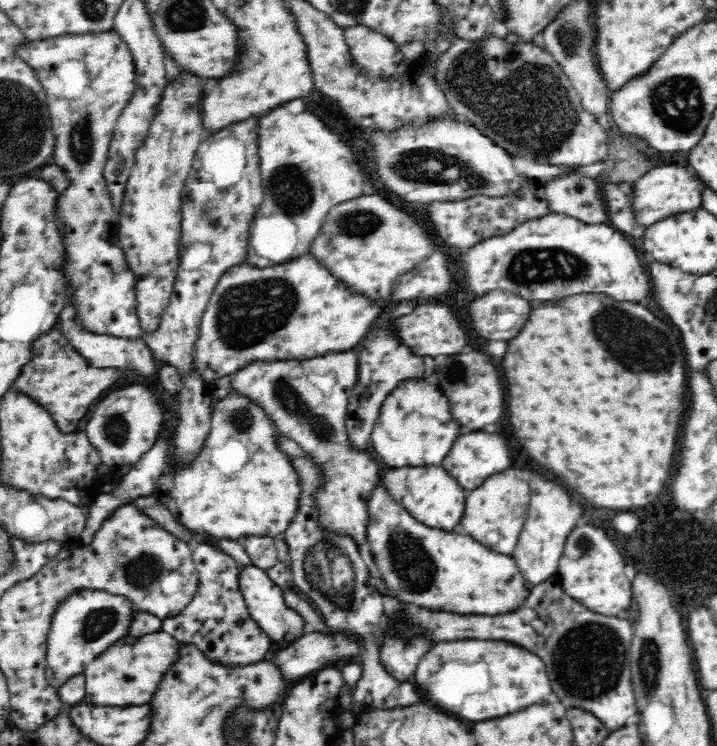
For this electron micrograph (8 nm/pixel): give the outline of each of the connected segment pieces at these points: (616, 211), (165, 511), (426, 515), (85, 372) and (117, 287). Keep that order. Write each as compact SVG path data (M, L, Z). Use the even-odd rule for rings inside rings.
M629 182L603 183L602 195L606 199L610 224L630 235L630 238L635 240L644 238L647 226L636 221L634 184Z
M144 496L144 498L138 498L138 500L130 502L130 504L138 506L144 514L148 514L150 518L156 520L160 526L172 533L173 536L177 536L192 546L195 545L194 540L197 540L197 536L190 535L190 532L180 526L176 518L171 514L170 509L166 507L166 504L160 503L156 496Z
M442 466L394 468L390 472L381 472L381 476L390 495L404 504L404 508L408 508L416 520L424 522L430 528L440 528L446 532L452 532L456 526L460 526L466 510L466 492Z
M54 326L53 330L40 336L33 344L33 360L22 368L21 375L13 386L29 393L54 417L61 432L76 432L80 419L88 412L88 408L102 398L106 390L116 386L118 382L134 380L134 369L96 368L72 346L66 336Z
M112 28L29 41L21 48L20 55L37 72L48 96L52 130L56 134L52 162L60 165L72 181L68 190L60 194L56 208L66 229L66 277L70 286L67 296L75 296L75 306L85 330L128 338L142 337L137 276L121 249L118 239L121 216L112 208L102 176L116 119L137 88L137 68L132 51L117 29ZM66 64L82 64L82 84L86 84L80 98L68 104L68 98L58 98L66 94L52 86L62 84L62 76L66 76L66 84L74 84L74 80L70 80L70 72L62 72Z

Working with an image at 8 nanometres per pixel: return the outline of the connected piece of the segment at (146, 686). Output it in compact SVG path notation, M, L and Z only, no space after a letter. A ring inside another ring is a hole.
M162 630L142 636L126 635L101 652L83 670L83 702L95 707L127 707L150 703L170 668L180 660L183 645Z

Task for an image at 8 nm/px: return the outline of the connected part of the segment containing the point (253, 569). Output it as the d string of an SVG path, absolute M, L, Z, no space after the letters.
M253 565L242 566L238 581L240 581L240 591L242 591L246 605L248 605L250 616L269 636L274 646L293 643L306 633L305 631L308 630L308 627L302 620L302 616L296 610L289 608L287 605L284 606L282 588L272 582L266 571Z

